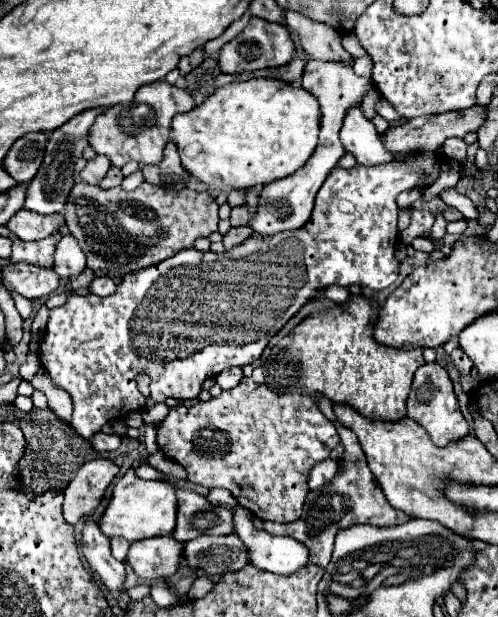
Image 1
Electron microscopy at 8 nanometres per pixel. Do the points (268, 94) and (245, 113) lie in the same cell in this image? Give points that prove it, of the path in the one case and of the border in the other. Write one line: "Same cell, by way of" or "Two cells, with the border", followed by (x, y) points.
Same cell, by way of (248, 109)

